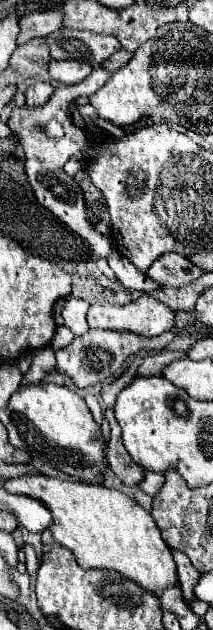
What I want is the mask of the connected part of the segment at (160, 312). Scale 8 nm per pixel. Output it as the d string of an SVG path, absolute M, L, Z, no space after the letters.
M141 295L123 307L91 305L87 323L97 329L117 329L143 337L157 337L175 329L175 311L149 295Z

